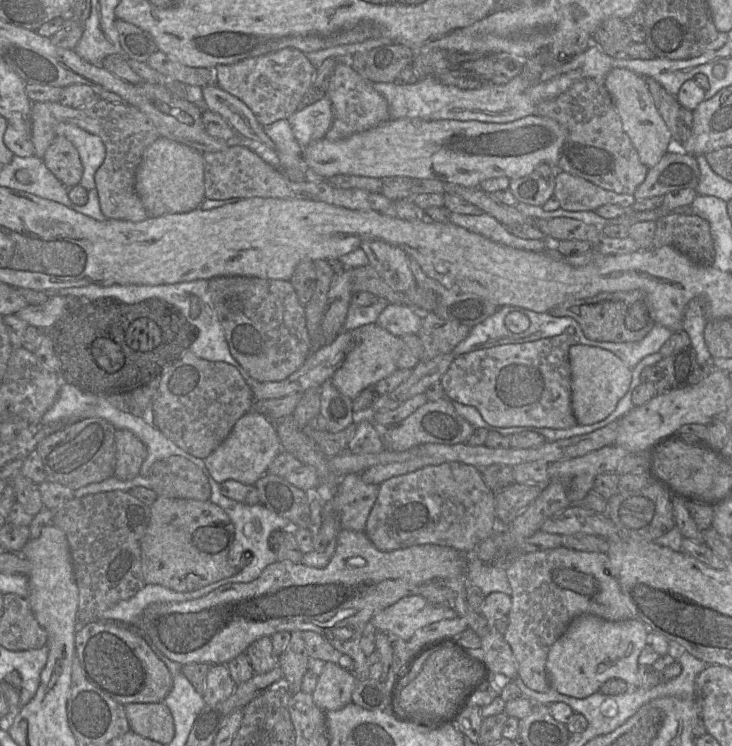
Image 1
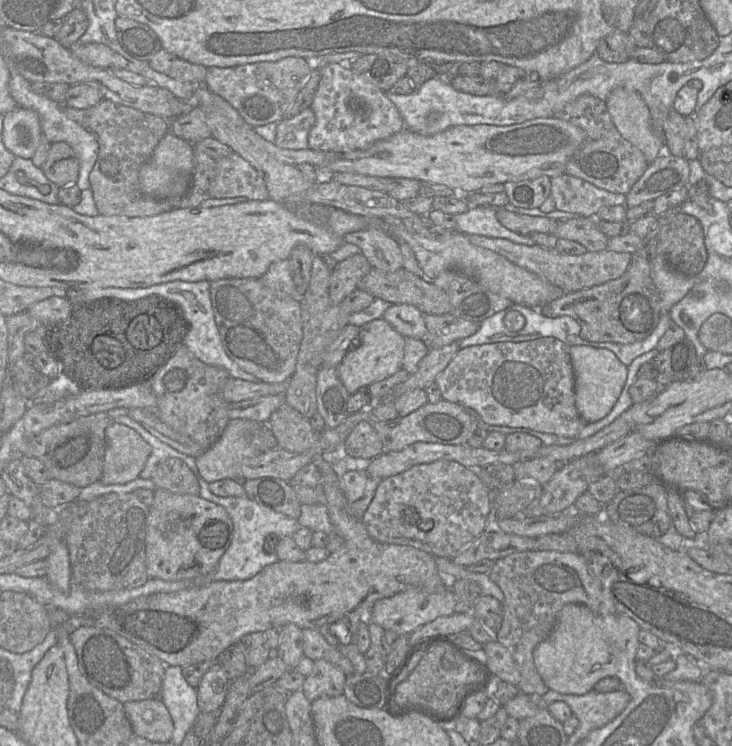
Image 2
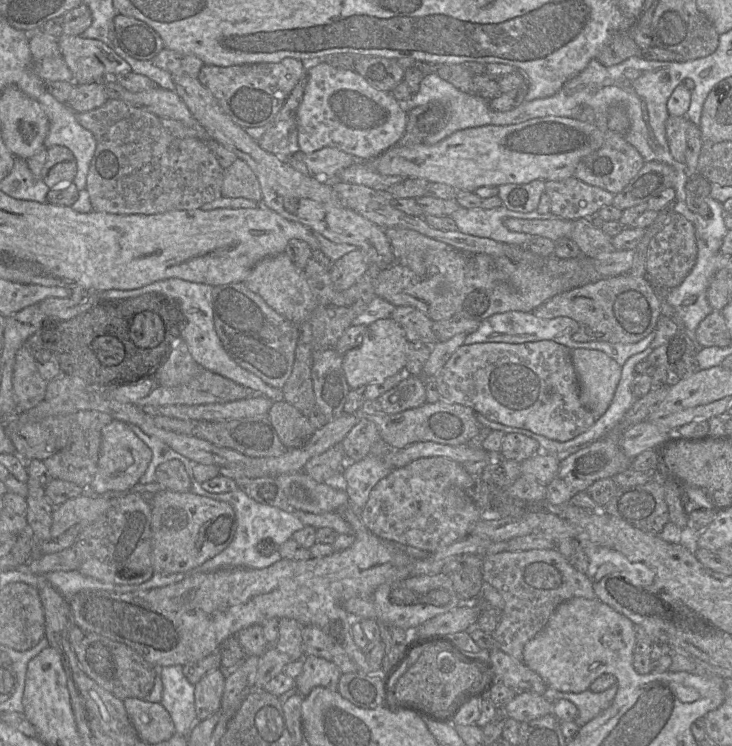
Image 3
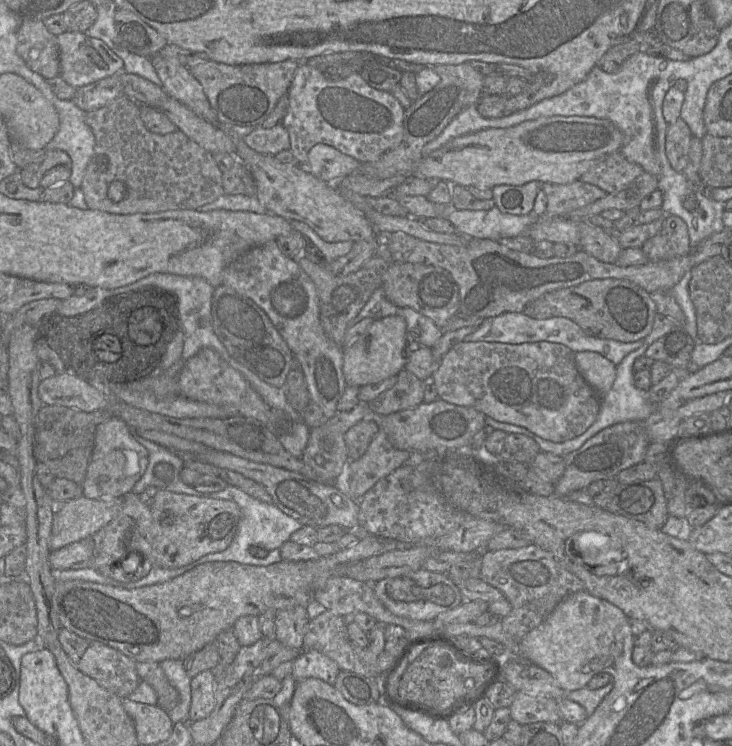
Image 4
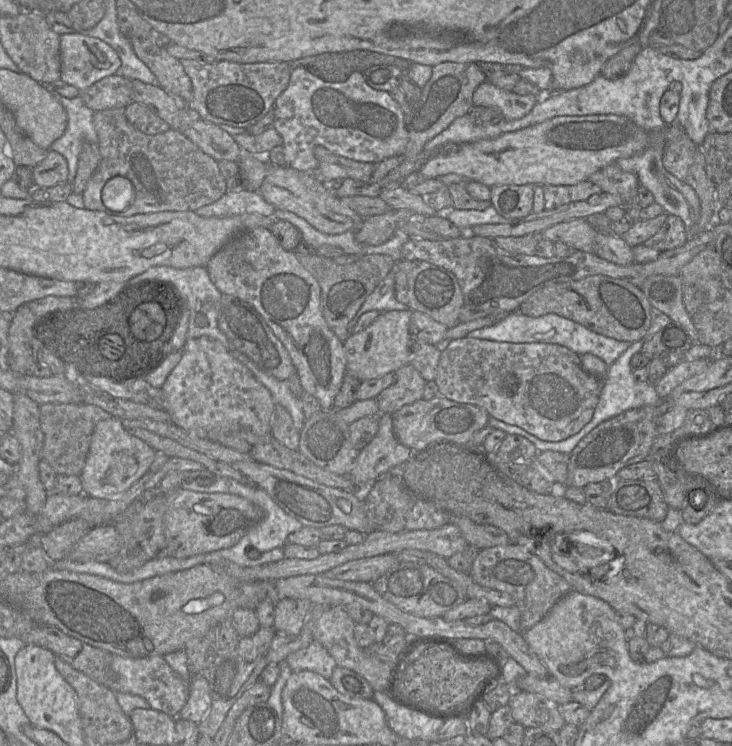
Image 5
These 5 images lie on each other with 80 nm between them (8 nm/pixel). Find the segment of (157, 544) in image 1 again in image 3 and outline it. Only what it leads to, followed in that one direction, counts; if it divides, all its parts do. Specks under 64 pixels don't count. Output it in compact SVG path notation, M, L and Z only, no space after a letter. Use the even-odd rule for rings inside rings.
M160 489L151 504L151 547L154 573L188 572L225 550L234 539L237 517L233 507L192 492Z

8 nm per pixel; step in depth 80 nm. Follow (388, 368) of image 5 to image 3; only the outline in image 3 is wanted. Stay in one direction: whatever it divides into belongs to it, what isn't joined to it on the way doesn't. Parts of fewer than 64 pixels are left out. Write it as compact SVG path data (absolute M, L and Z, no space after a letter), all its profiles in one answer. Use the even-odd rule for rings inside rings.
M391 317L368 325L356 345L343 355L342 369L350 389L381 383L388 377L404 372L410 345L404 329Z

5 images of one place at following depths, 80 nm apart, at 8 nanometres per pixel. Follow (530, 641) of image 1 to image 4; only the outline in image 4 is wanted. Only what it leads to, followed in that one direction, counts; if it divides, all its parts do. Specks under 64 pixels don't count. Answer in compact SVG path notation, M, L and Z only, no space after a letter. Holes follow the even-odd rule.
M535 544L517 549L485 550L479 578L501 591L511 604L511 612L501 618L502 628L519 643L551 614L561 600L585 589L580 578L562 566L551 552Z

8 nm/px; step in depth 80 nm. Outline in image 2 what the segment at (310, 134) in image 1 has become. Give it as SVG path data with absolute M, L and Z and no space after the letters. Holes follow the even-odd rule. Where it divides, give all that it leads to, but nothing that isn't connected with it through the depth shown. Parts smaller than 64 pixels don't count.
M308 107L294 117L278 122L274 144L283 149L309 149L308 136L315 123L315 114Z

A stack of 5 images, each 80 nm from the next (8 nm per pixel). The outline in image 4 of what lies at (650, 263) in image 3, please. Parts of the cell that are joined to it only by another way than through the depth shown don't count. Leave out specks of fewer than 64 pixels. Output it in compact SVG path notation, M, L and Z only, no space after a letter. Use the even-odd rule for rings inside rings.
M666 215L660 231L643 244L642 250L649 262L688 255L692 248L687 224L679 216Z

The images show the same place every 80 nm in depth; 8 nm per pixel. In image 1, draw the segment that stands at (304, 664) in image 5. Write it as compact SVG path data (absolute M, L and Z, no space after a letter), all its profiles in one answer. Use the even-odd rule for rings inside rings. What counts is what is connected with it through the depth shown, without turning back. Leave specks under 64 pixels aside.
M325 662L323 670L318 675L315 690L311 693L315 705L323 711L338 710L352 702L352 691L357 679L348 670L338 666L333 662Z

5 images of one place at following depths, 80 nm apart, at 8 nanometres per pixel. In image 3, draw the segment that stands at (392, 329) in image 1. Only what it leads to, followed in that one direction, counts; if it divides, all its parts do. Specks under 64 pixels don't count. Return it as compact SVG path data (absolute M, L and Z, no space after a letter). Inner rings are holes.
M398 306L391 314L391 318L404 329L411 344L432 346L438 342L432 329L433 321L417 308Z

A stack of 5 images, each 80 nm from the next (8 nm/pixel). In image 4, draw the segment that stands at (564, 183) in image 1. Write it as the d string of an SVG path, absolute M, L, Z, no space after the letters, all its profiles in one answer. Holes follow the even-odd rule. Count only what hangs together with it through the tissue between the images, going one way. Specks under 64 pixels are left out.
M581 179L569 184L544 183L542 189L547 197L548 217L569 217L573 211L607 195L598 186Z

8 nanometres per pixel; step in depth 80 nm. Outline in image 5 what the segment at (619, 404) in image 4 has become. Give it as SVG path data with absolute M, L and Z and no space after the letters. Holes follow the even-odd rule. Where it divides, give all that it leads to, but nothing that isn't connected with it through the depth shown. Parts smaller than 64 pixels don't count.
M643 340L631 343L630 347L611 365L608 367L606 377L602 383L602 390L599 396L597 407L594 411L593 418L587 423L577 434L558 442L550 442L540 440L536 436L526 432L524 429L507 424L493 417L489 417L488 425L493 429L499 429L506 434L519 435L528 439L534 444L538 452L544 451L557 451L568 455L577 446L582 438L584 438L589 432L591 432L600 423L609 420L625 411L630 409L640 408L643 406L658 406L662 399L658 396L654 385L648 382L637 383L632 377L632 368L630 366L631 358L641 352Z

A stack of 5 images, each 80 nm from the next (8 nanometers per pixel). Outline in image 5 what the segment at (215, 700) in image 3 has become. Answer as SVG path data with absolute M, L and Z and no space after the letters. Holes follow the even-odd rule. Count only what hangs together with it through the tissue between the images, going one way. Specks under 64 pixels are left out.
M193 675L188 699L179 712L178 718L194 723L201 722L211 707L209 684L204 675Z

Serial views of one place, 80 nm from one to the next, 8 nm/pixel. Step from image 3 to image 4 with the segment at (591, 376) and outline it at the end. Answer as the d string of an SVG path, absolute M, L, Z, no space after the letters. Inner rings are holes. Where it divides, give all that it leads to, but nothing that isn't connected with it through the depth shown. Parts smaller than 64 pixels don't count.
M593 351L575 353L575 362L582 377L601 400L601 397L610 391L616 379L616 365Z

